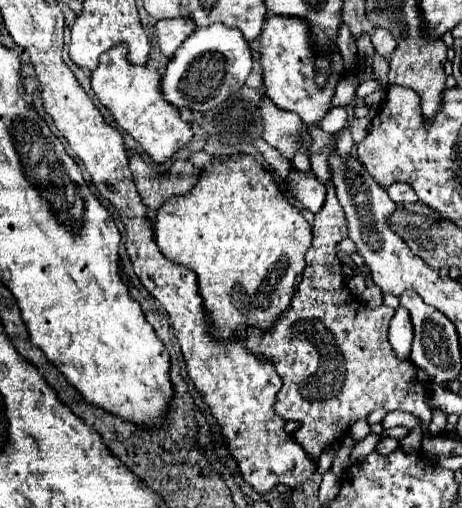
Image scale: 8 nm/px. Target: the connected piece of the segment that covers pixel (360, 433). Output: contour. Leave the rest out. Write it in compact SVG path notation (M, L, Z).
M358 420L358 422L352 424L352 428L350 428L350 436L352 436L354 440L364 440L368 434L370 434L370 426L368 426L366 420Z

